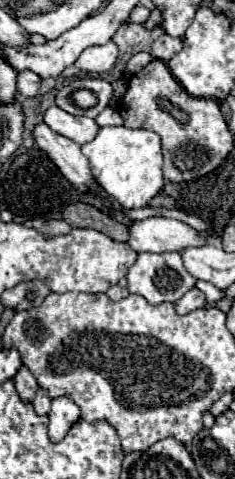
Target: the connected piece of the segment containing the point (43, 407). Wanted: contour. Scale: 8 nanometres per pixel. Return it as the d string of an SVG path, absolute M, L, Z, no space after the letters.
M38 389L32 405L34 405L34 411L36 411L38 415L48 415L48 413L50 413L50 397L48 397L46 389Z

